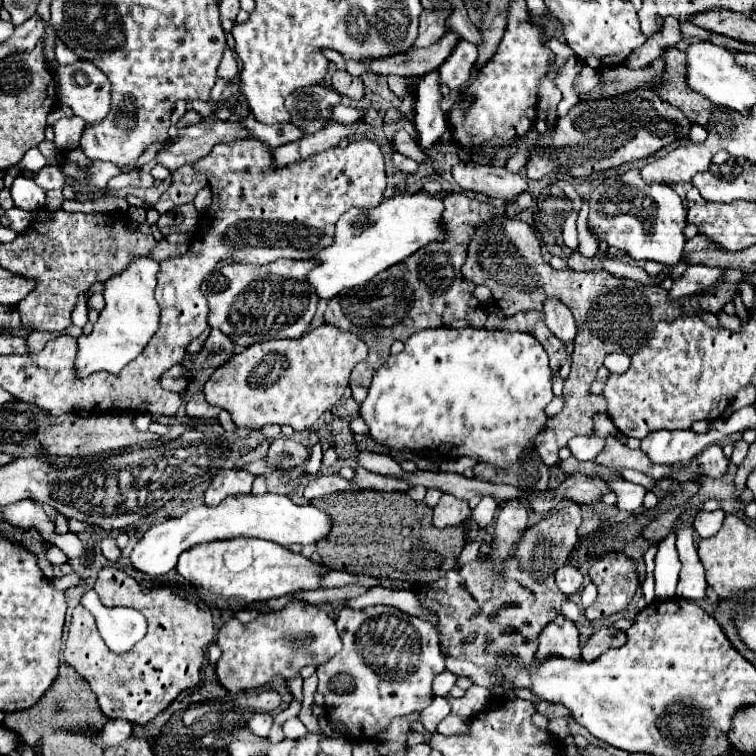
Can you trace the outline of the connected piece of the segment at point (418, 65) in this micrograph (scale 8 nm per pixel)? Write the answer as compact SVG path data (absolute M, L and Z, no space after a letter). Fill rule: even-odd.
M455 33L443 35L433 47L411 49L401 55L389 55L379 59L361 59L359 63L367 65L377 75L399 75L399 77L423 77L429 71L435 71L451 53L459 37Z

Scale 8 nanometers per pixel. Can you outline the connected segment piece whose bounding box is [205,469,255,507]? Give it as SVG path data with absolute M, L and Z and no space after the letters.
M221 469L215 479L211 481L209 489L205 491L205 505L219 505L227 495L235 493L249 493L251 483L253 483L251 473L235 471L235 469Z

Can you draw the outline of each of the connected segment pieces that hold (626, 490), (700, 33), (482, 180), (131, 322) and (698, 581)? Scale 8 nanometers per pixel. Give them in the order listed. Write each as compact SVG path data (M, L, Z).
M609 481L609 487L611 491L615 491L619 495L619 509L621 511L637 511L643 507L643 497L645 497L645 489L641 485L633 485L633 483L625 483L625 485L619 485L619 481Z
M689 21L681 23L681 35L683 35L683 39L699 39L699 41L709 39L709 33L705 29L701 29L701 27L697 27L697 25L689 23Z
M459 161L453 165L451 175L465 191L483 193L487 197L509 199L525 191L525 177L509 173L505 167Z
M135 257L125 271L109 277L103 285L105 309L99 313L97 323L89 335L77 339L77 373L81 377L95 371L119 373L129 361L133 361L149 343L153 333L159 327L159 305L153 297L155 277L160 271L160 264L149 257Z
M685 527L677 531L677 551L683 569L679 573L677 597L687 601L703 601L707 597L707 579L705 567L701 565L699 553L693 543L693 527Z

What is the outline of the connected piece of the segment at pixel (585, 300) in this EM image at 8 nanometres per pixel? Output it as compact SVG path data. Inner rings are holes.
M497 215L495 219L489 219L481 225L475 227L475 233L469 241L469 249L467 249L467 261L463 265L463 277L467 281L473 281L475 285L487 285L493 293L493 299L497 303L497 307L503 311L505 317L513 317L521 311L541 311L543 309L543 301L547 297L557 297L561 299L573 313L575 321L577 321L577 339L575 339L575 349L573 349L573 363L571 363L571 373L565 379L565 387L563 387L563 399L565 399L565 407L563 411L559 411L557 415L553 415L549 419L549 427L543 431L543 435L537 437L537 453L543 459L545 465L555 465L557 463L557 451L561 447L565 447L569 443L571 437L575 435L587 435L591 431L591 417L595 413L605 413L605 399L601 395L593 395L589 391L597 369L603 365L605 355L617 351L617 353L625 353L625 355L633 355L635 351L639 351L647 341L649 335L653 333L653 327L663 321L663 319L675 319L677 315L685 315L685 313L695 313L697 309L701 311L711 311L717 313L723 309L723 305L727 301L733 301L733 295L739 287L741 277L745 277L741 271L723 271L723 281L719 283L719 287L713 287L711 291L699 291L699 295L693 297L685 297L685 299L671 299L669 293L661 287L661 285L641 285L637 281L631 279L619 279L613 277L607 271L555 271L549 263L543 263L541 253L539 253L539 239L533 231L531 225L519 221L519 219L511 219L507 215Z

